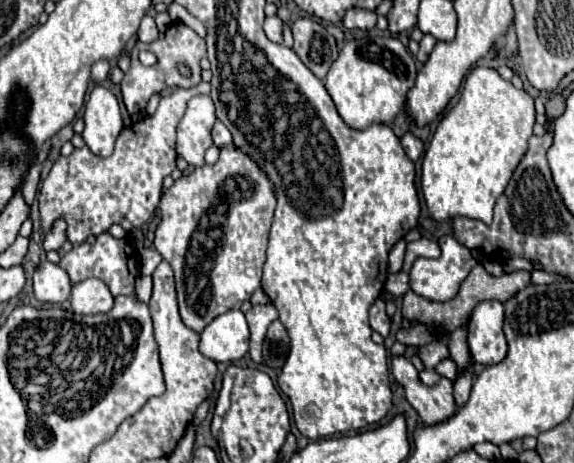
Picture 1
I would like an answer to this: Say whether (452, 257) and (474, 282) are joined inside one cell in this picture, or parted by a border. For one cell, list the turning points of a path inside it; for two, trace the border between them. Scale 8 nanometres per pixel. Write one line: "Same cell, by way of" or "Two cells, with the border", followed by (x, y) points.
Two cells, with the border (411, 289), (417, 295), (421, 295), (421, 297), (431, 301), (449, 301), (449, 299), (453, 299), (457, 295), (459, 285), (478, 262)

